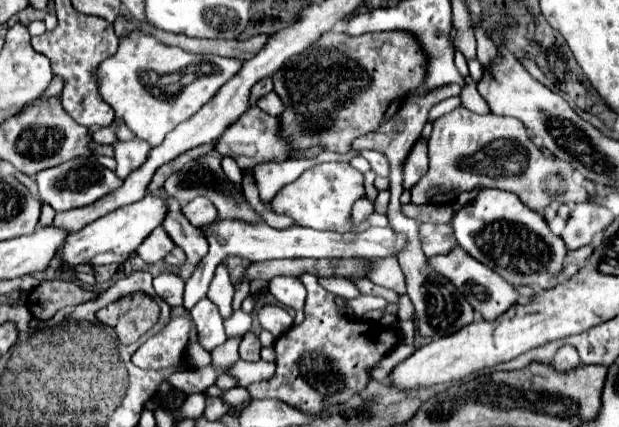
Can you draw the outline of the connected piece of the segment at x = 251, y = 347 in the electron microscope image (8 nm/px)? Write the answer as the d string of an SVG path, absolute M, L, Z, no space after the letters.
M248 332L248 334L244 336L240 348L242 348L242 350L240 350L240 358L242 358L242 360L246 360L246 362L260 360L260 342L258 342L258 338L256 338L252 332Z

